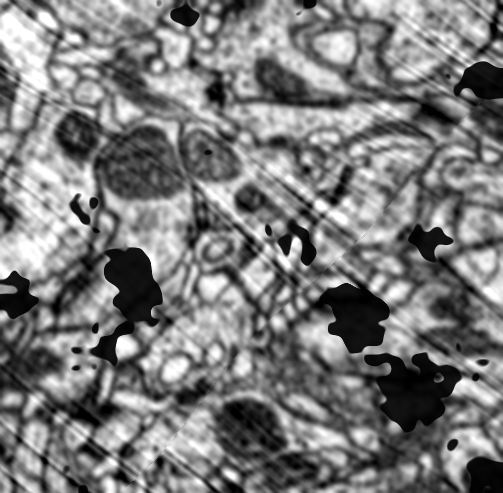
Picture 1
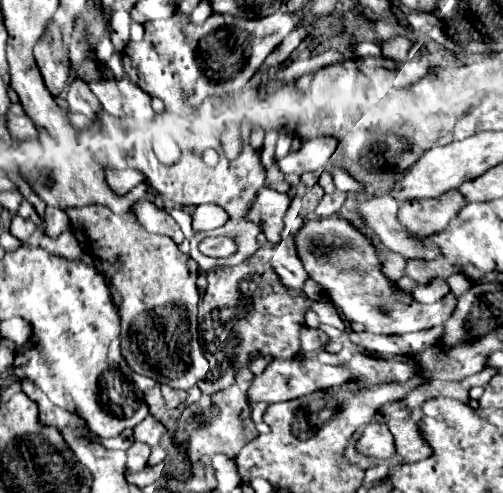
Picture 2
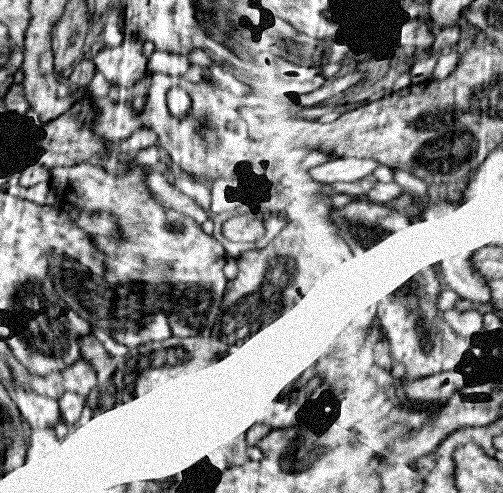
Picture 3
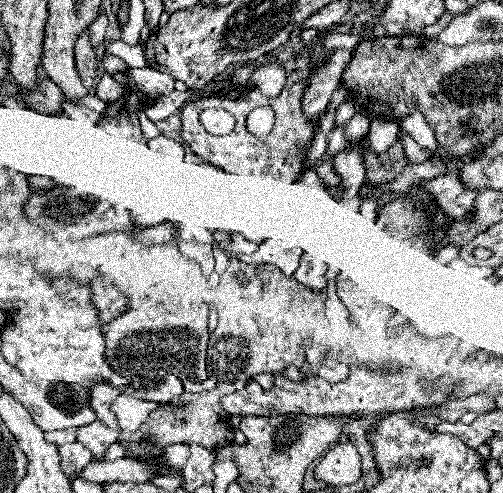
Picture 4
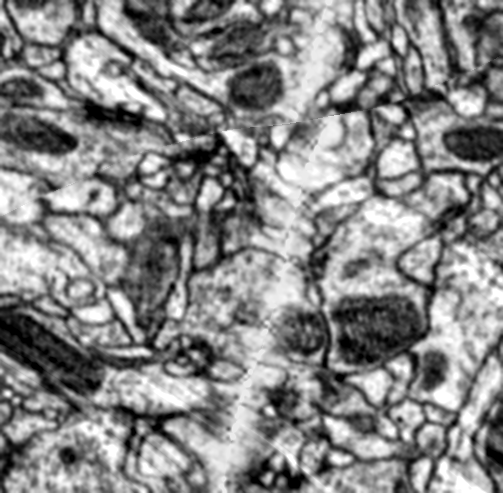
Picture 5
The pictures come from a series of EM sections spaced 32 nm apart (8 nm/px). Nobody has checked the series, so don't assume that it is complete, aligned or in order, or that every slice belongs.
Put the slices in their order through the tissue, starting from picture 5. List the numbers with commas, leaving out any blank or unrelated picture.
5, 4, 1, 2, 3

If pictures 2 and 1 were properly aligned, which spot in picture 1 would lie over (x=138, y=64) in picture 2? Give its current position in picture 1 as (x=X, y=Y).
(x=136, y=462)

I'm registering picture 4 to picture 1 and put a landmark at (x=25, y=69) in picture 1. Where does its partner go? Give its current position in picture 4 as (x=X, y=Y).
(x=37, y=466)

